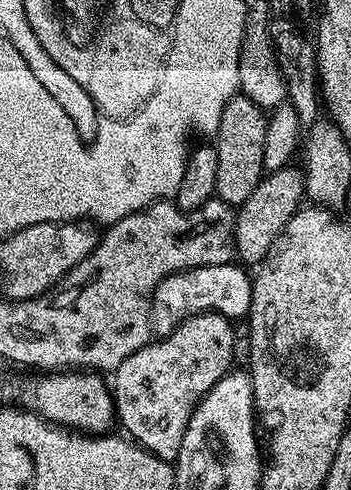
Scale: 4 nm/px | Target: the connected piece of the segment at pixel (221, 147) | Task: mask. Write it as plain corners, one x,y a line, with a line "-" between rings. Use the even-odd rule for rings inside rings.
240,92
231,100
227,100
227,108
223,108
223,116
219,120
219,128
215,135
215,149
219,156
216,197
234,208
242,206
247,196
255,192
255,188
266,173
263,164
263,139
267,133
266,117
266,111
261,110
259,104
255,104
255,100

